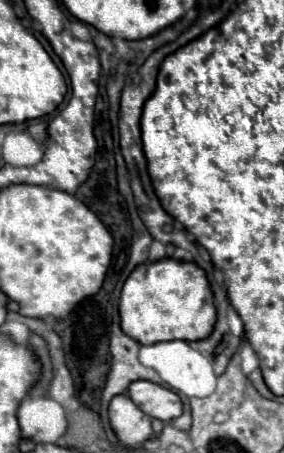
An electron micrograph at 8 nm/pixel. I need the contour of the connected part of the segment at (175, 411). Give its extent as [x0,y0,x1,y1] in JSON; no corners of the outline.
[127,380,183,422]

